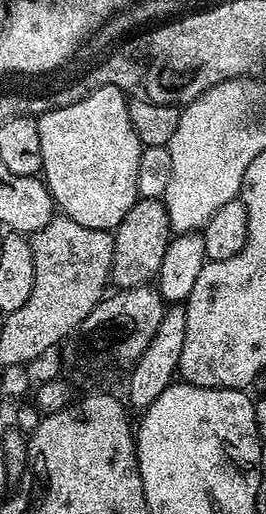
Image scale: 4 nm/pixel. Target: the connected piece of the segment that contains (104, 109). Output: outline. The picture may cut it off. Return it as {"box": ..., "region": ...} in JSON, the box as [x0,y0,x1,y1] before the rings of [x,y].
{"box":[37,85,143,231],"region":[[[105,85],[92,91],[79,101],[59,105],[37,118],[40,151],[43,153],[41,176],[46,188],[54,199],[54,204],[65,216],[70,217],[80,227],[92,227],[113,231],[128,215],[128,211],[138,202],[137,169],[140,167],[143,144],[138,141],[132,120],[129,119],[128,97],[114,85]]]}

